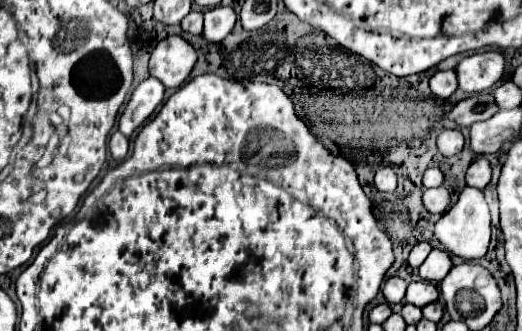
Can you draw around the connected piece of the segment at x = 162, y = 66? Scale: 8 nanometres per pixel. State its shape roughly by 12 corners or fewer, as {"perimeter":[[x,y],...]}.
{"perimeter":[[181,36],[161,40],[149,74],[165,88],[181,86],[197,52]]}

